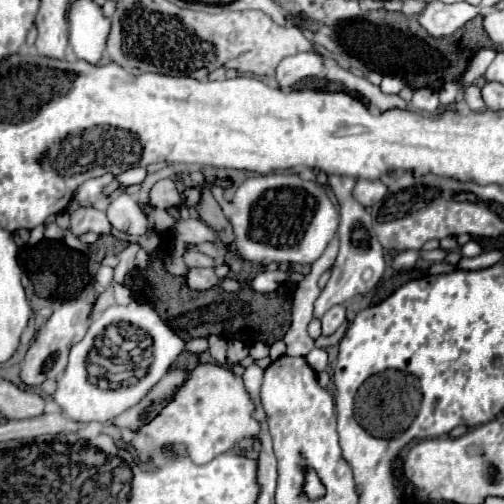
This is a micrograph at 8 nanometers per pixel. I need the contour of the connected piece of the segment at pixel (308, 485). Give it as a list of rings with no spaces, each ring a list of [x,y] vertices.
[[[305,467],[305,469],[303,469],[303,475],[305,475],[303,493],[305,493],[305,495],[311,499],[311,501],[315,501],[315,499],[321,499],[321,497],[325,495],[325,487],[323,487],[321,479],[317,477],[317,473],[315,473],[313,469]]]

